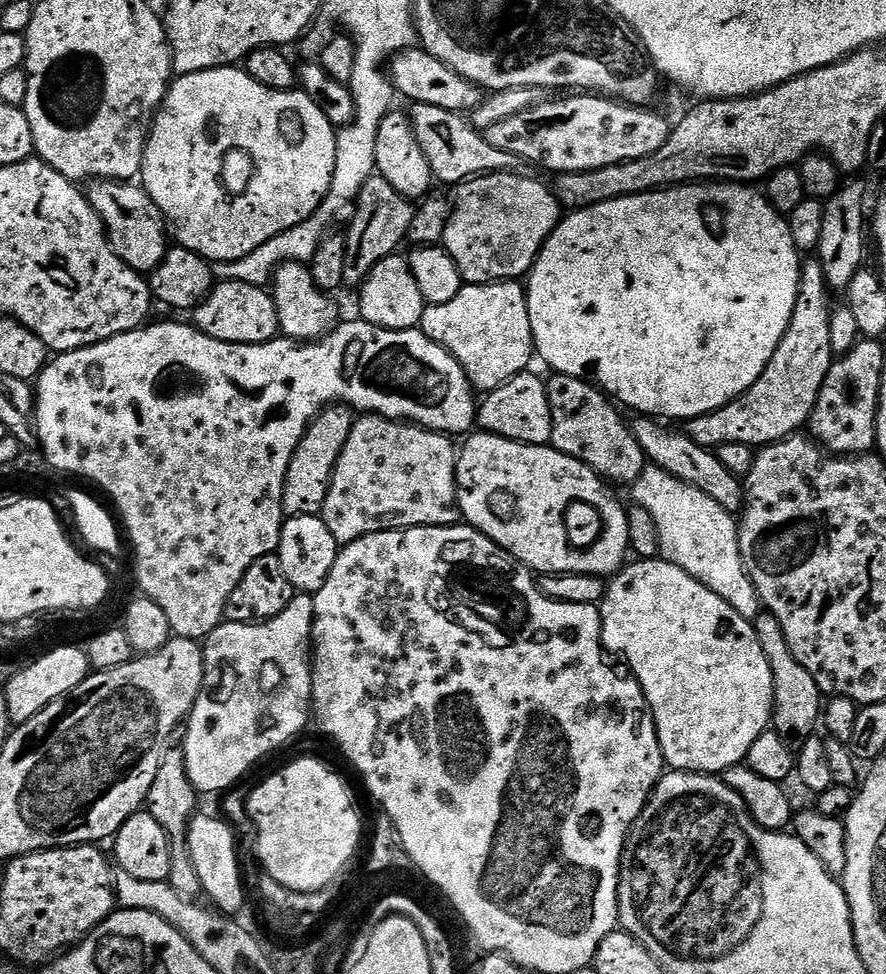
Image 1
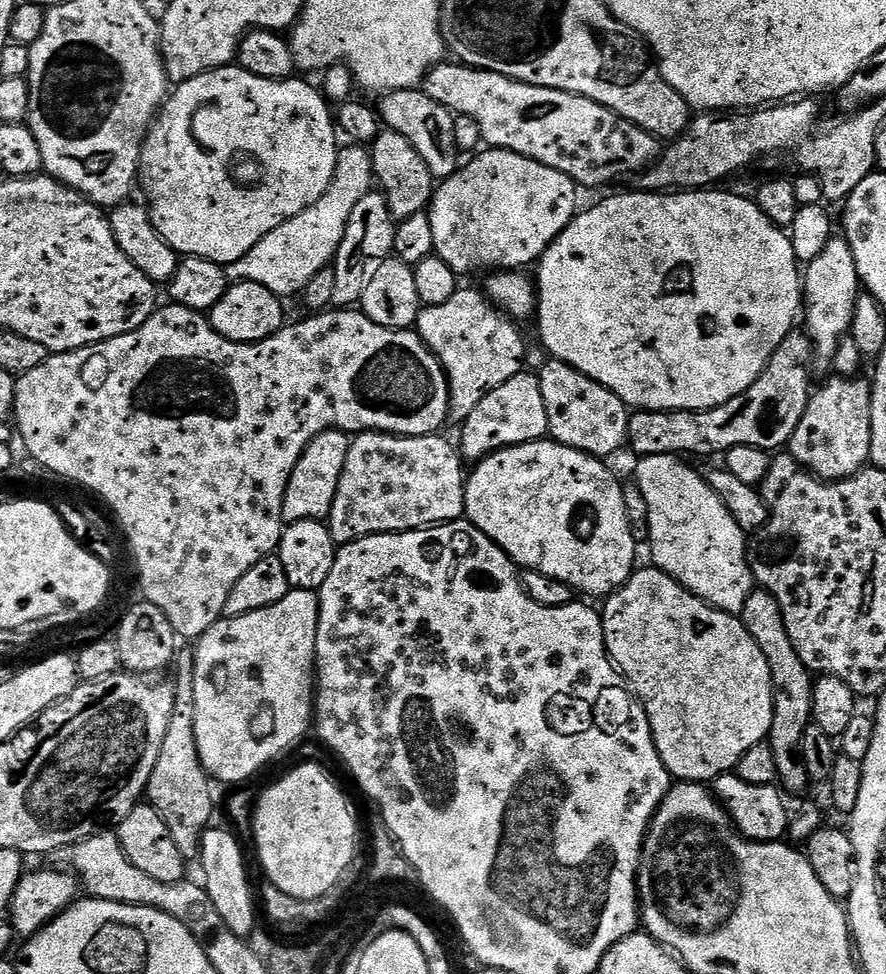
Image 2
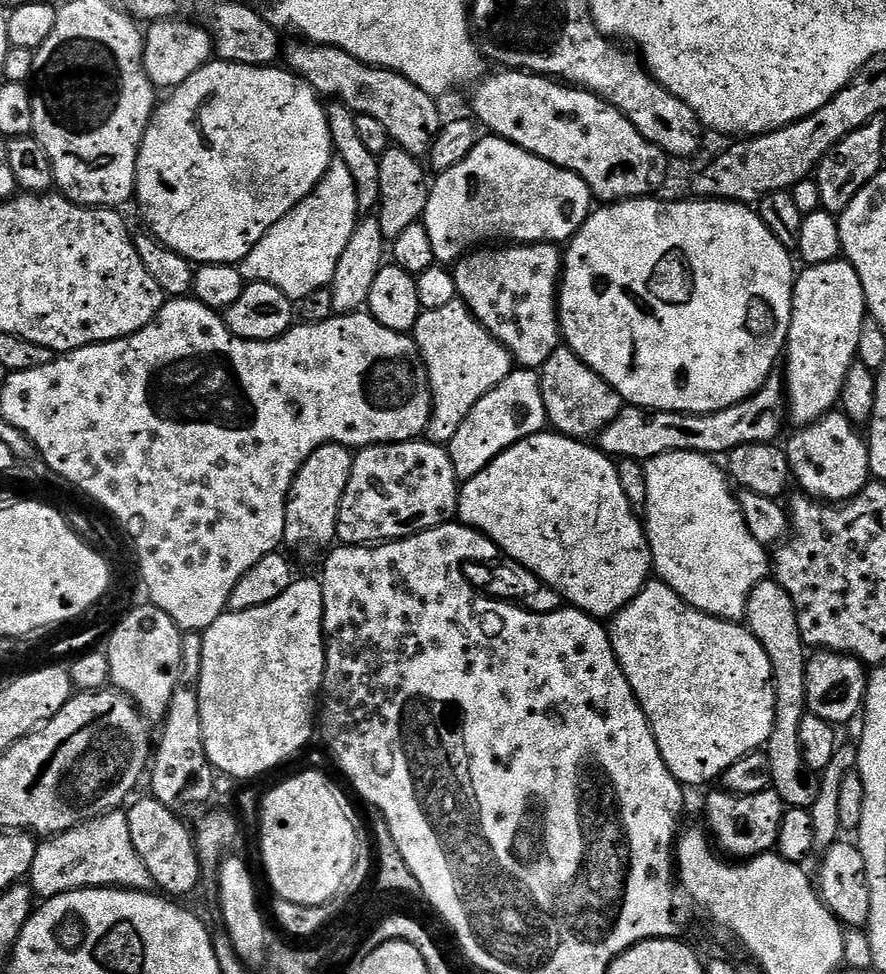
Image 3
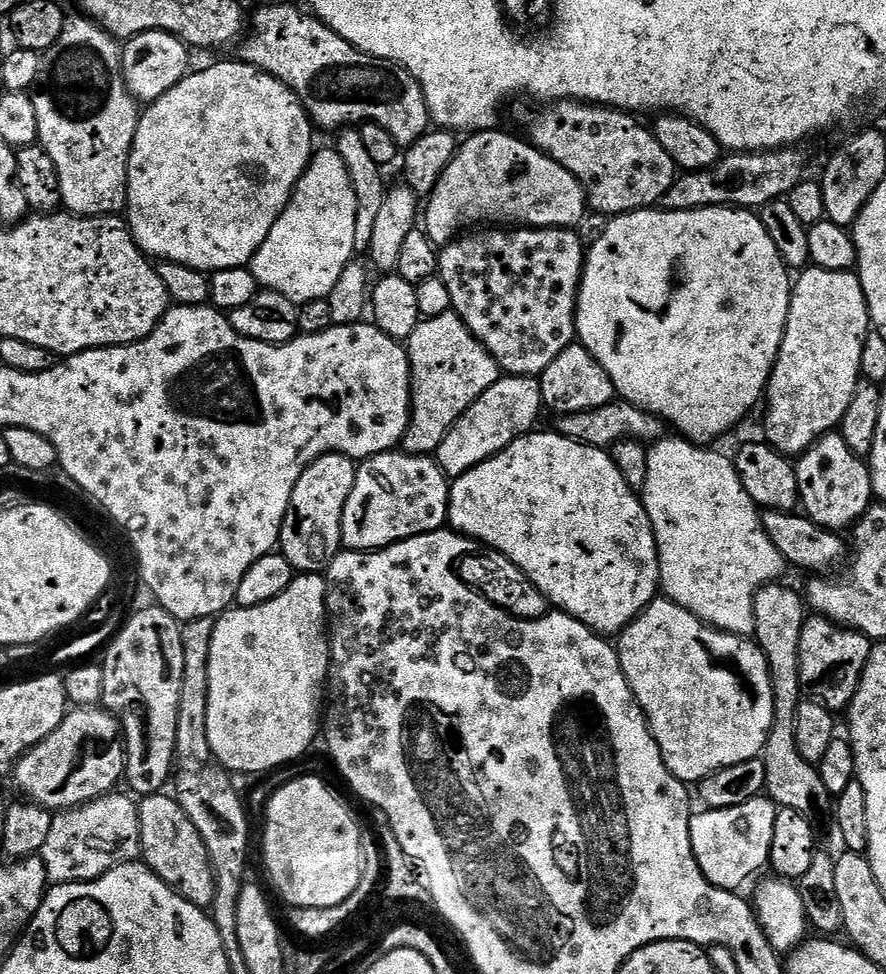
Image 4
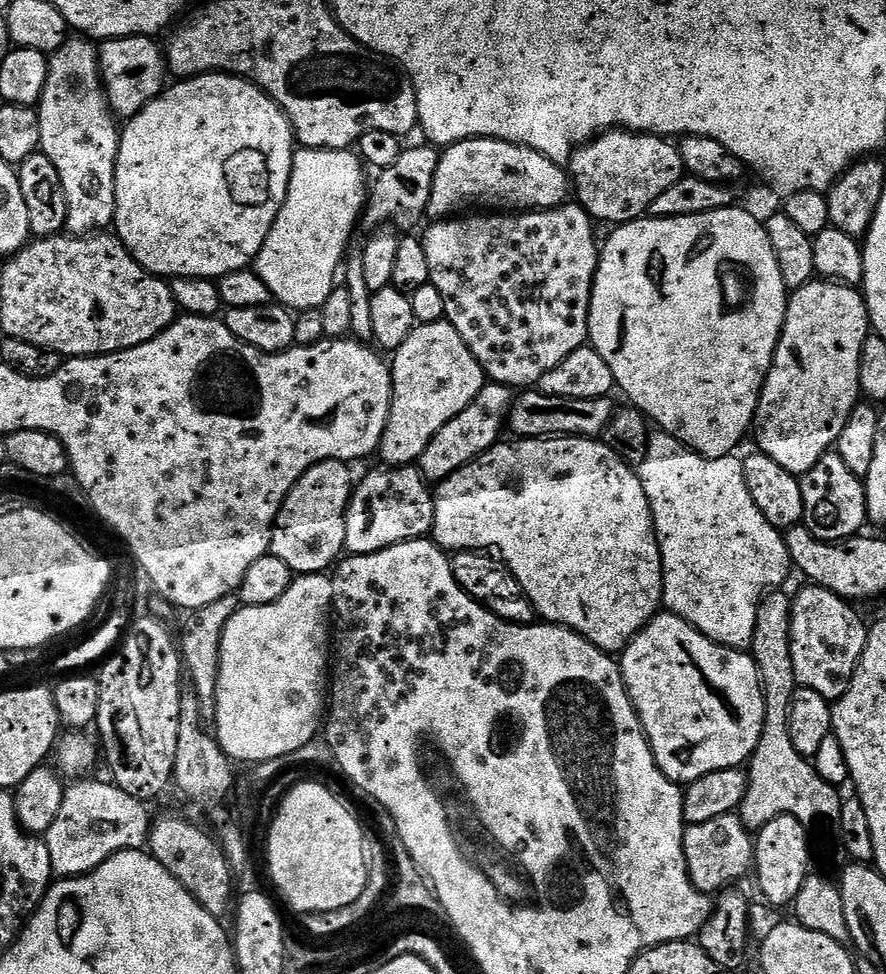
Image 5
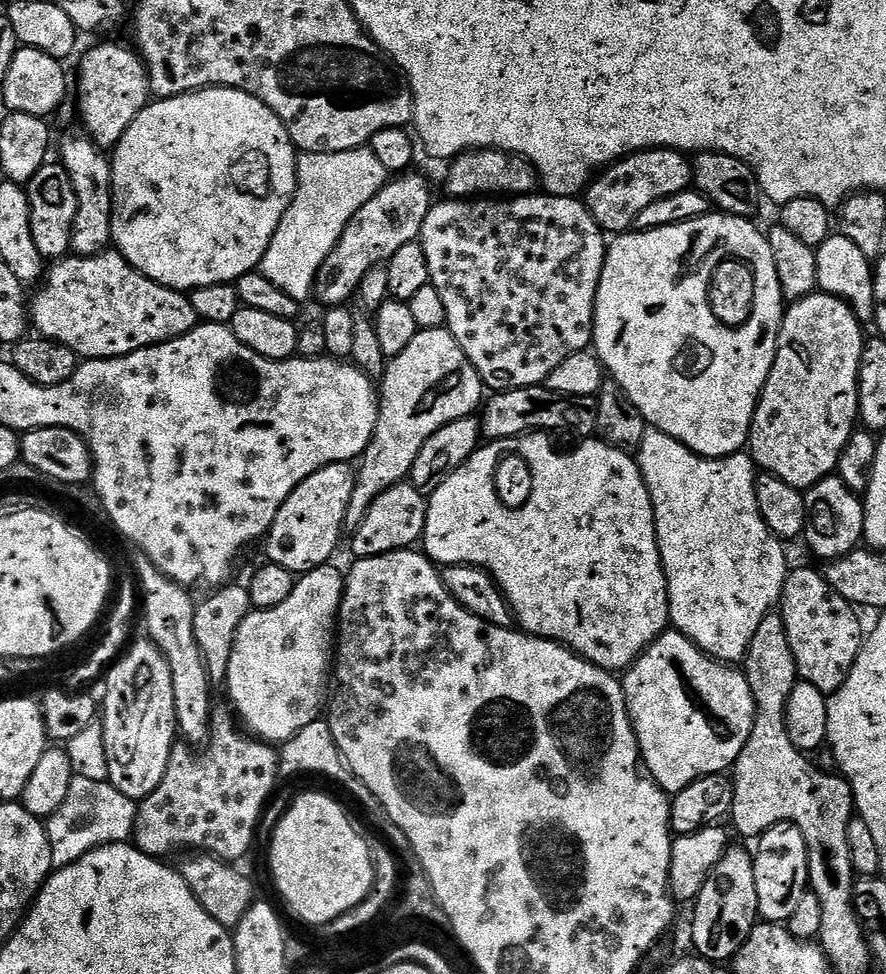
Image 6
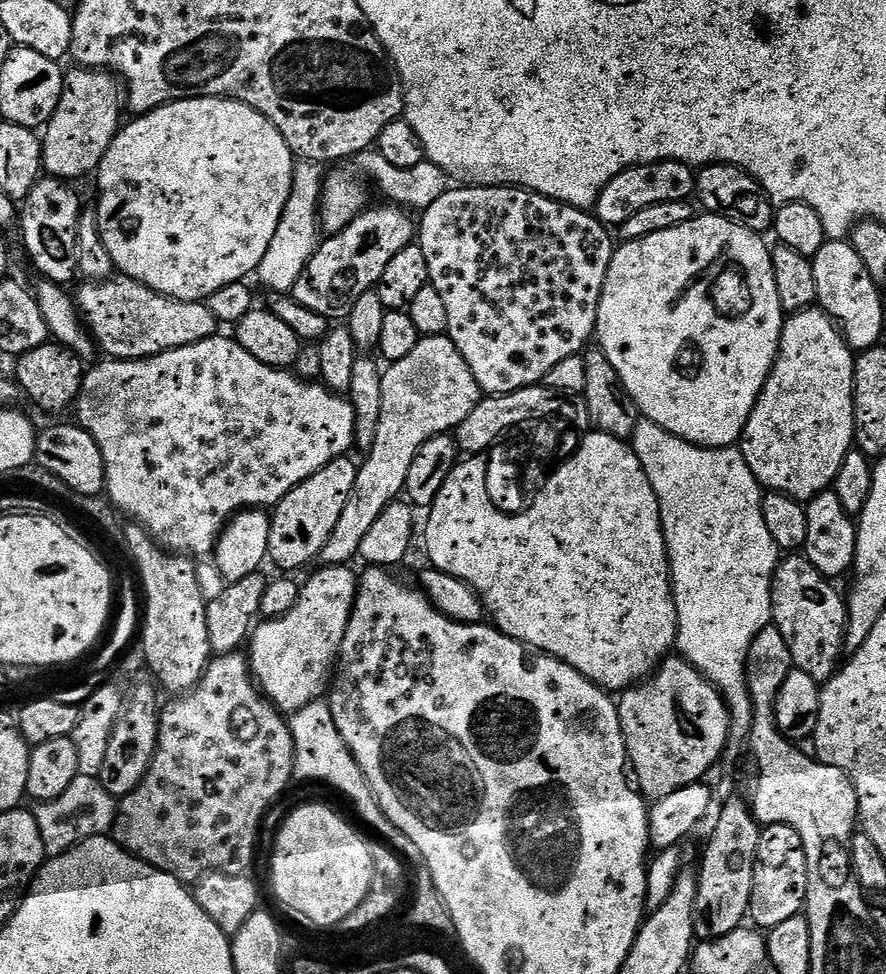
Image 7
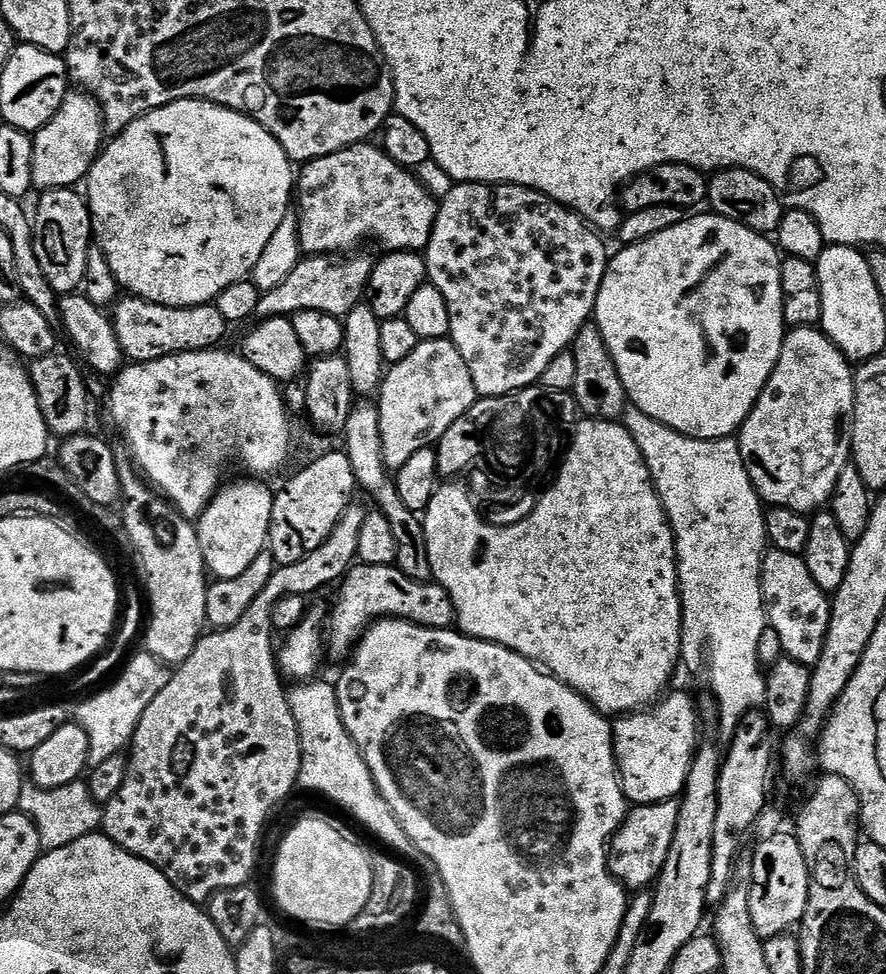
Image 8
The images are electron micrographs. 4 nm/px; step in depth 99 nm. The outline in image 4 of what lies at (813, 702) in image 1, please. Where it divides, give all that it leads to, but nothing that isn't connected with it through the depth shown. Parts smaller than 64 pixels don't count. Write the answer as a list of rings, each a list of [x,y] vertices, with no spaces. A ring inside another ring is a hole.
[[[777,582],[774,584],[764,584],[758,591],[756,591],[756,597],[754,598],[754,622],[756,623],[756,634],[754,637],[755,643],[760,645],[762,654],[766,658],[768,663],[768,669],[770,670],[770,678],[772,679],[772,689],[774,690],[774,722],[772,723],[772,729],[768,735],[768,741],[764,747],[762,753],[762,759],[766,766],[766,784],[764,786],[764,792],[769,800],[773,800],[780,808],[789,808],[795,812],[801,812],[803,816],[809,818],[816,818],[816,815],[823,810],[824,807],[829,807],[830,795],[826,790],[826,786],[823,785],[822,778],[819,776],[819,770],[817,765],[806,762],[806,758],[802,758],[802,754],[798,754],[798,746],[796,745],[796,708],[802,703],[802,693],[800,690],[800,655],[798,654],[798,642],[800,641],[800,635],[802,634],[802,626],[806,619],[806,604],[800,596],[792,588],[787,588],[784,582]]]

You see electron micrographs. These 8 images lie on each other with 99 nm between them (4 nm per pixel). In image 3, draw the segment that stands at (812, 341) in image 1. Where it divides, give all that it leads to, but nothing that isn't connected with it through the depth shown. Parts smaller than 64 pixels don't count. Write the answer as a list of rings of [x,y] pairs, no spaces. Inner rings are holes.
[[[773,374],[767,382],[761,386],[750,398],[730,406],[726,410],[707,412],[706,414],[694,414],[693,412],[655,412],[652,408],[633,408],[625,406],[598,434],[598,447],[605,456],[619,458],[620,460],[639,460],[647,462],[658,458],[667,452],[700,452],[703,456],[719,457],[719,452],[731,454],[738,446],[747,444],[770,444],[777,438],[776,435],[786,425],[786,393],[784,382],[779,375]]]

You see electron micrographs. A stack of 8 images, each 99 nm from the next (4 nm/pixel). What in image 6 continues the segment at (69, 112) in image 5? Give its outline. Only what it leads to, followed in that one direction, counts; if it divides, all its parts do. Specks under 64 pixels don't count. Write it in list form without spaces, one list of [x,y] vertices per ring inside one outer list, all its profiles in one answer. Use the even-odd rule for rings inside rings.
[[[83,139],[66,141],[58,160],[70,176],[78,202],[72,227],[72,252],[77,256],[96,256],[109,251],[112,244],[112,161],[91,139]]]

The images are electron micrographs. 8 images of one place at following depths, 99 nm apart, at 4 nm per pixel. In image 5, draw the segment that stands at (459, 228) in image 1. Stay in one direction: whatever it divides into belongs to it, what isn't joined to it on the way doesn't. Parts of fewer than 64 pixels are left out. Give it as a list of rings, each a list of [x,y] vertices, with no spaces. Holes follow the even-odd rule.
[[[474,138],[449,144],[441,151],[427,215],[437,221],[469,210],[503,210],[508,214],[541,212],[557,208],[569,196],[569,173],[538,150],[505,140]]]

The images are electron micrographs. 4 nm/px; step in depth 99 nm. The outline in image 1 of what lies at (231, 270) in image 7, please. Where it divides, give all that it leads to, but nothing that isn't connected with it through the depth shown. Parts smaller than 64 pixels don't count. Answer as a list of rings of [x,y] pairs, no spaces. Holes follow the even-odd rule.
[[[243,67],[211,68],[194,74],[176,76],[169,84],[168,93],[164,96],[164,103],[153,119],[152,130],[148,134],[148,141],[144,147],[139,179],[142,181],[144,191],[150,194],[150,198],[163,214],[171,235],[179,247],[190,250],[209,262],[227,262],[246,258],[246,254],[250,254],[250,250],[258,250],[258,246],[270,242],[270,238],[306,222],[322,206],[322,202],[330,190],[330,182],[334,178],[336,133],[337,129],[330,122],[330,118],[326,118],[326,114],[322,114],[322,110],[312,101],[307,91],[283,92],[267,88],[262,86],[262,82],[258,82]]]

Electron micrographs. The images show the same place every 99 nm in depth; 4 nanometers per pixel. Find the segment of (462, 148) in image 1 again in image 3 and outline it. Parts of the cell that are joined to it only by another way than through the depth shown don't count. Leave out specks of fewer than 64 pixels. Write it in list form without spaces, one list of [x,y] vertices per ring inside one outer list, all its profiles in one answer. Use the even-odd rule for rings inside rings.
[[[296,42],[283,49],[282,60],[296,75],[301,76],[313,88],[317,96],[331,98],[345,106],[357,116],[369,116],[382,122],[388,131],[388,139],[403,152],[424,158],[432,151],[432,143],[440,133],[442,117],[437,101],[426,90],[414,86],[402,74],[388,68],[375,68],[364,64],[358,58],[346,54],[340,48],[325,44]]]

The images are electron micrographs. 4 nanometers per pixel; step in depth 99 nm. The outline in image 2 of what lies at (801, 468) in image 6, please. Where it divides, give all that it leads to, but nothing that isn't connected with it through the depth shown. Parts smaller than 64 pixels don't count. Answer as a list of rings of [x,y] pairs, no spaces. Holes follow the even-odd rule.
[[[834,238],[828,243],[826,250],[822,250],[822,254],[818,254],[818,258],[814,258],[806,265],[806,271],[802,276],[802,304],[806,309],[806,316],[808,312],[806,331],[812,337],[812,350],[819,363],[821,360],[825,366],[831,365],[833,358],[836,357],[840,341],[851,333],[856,300],[861,295],[862,285],[858,274],[858,266],[854,260],[854,250],[848,245],[847,239]]]

